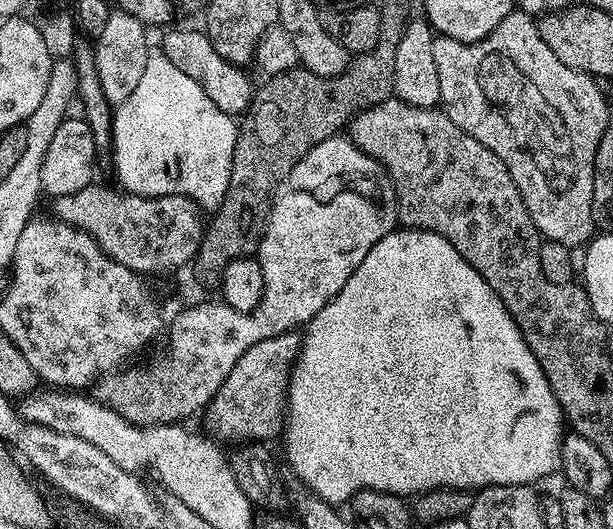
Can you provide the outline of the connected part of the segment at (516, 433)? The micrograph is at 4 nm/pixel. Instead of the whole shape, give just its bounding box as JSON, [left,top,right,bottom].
[285,229,565,505]

